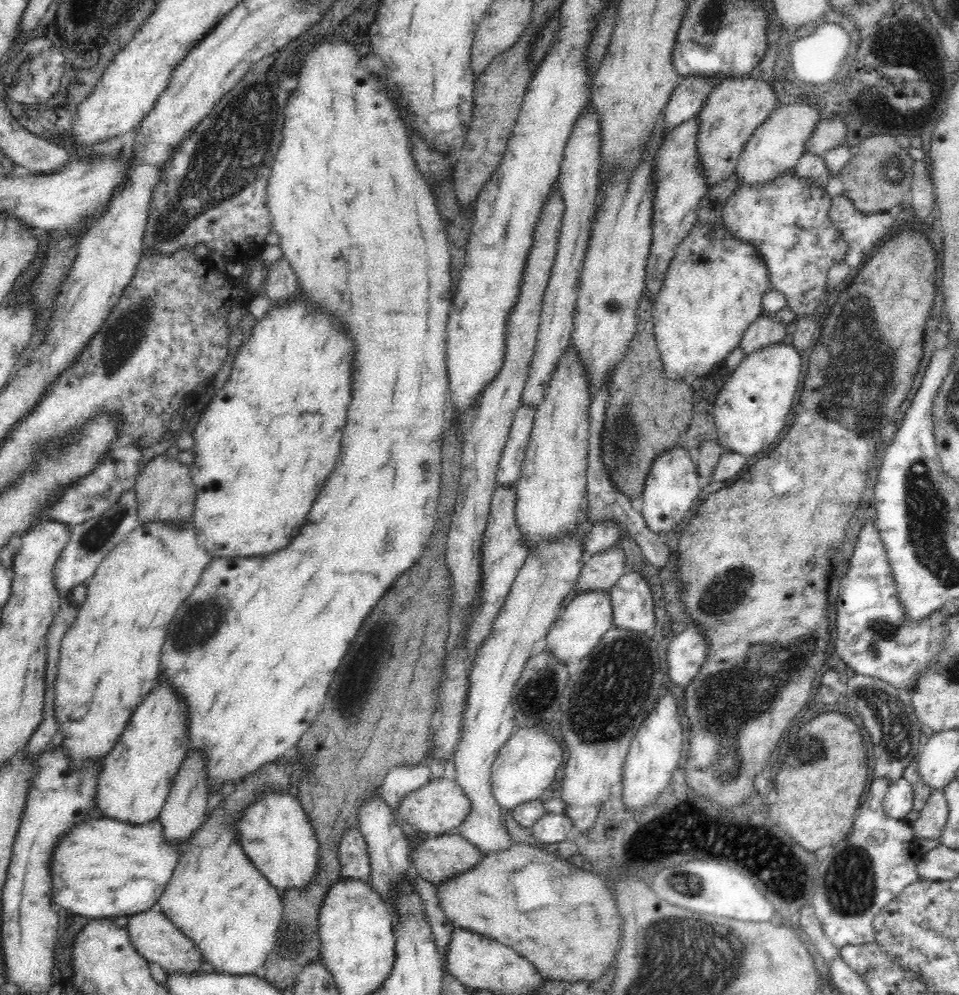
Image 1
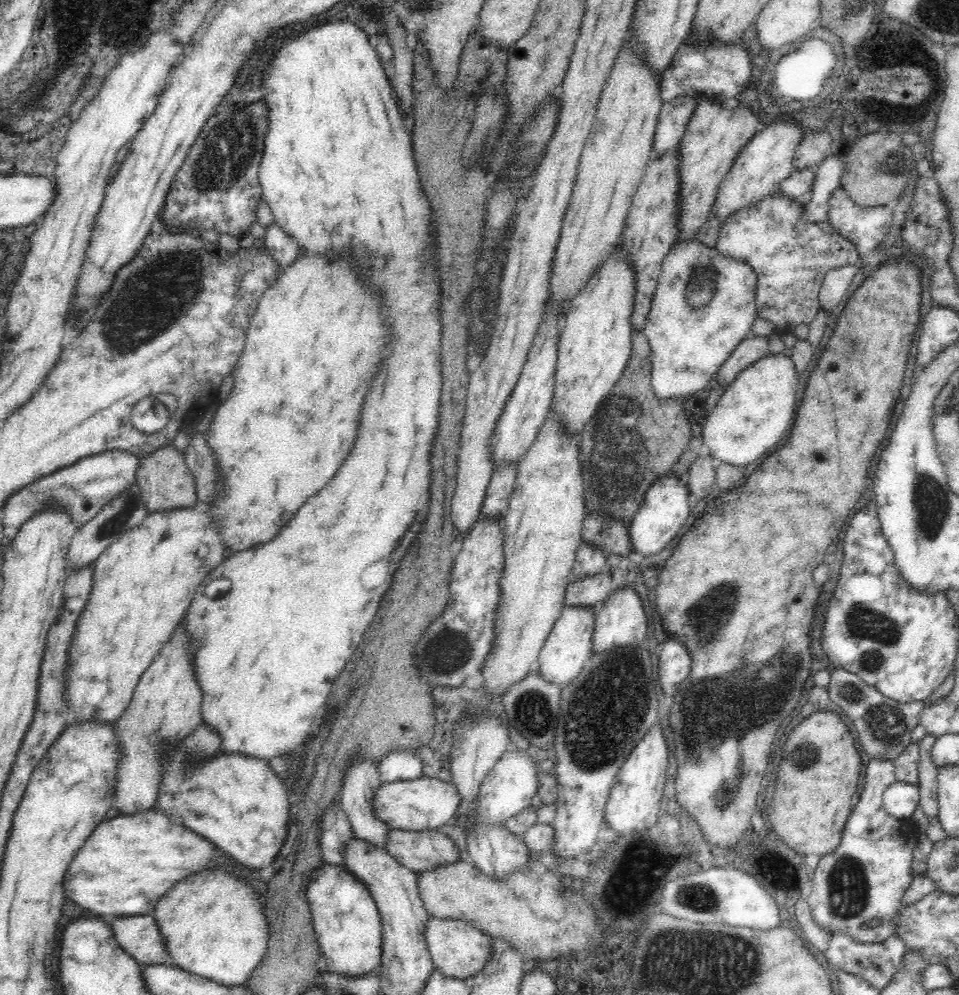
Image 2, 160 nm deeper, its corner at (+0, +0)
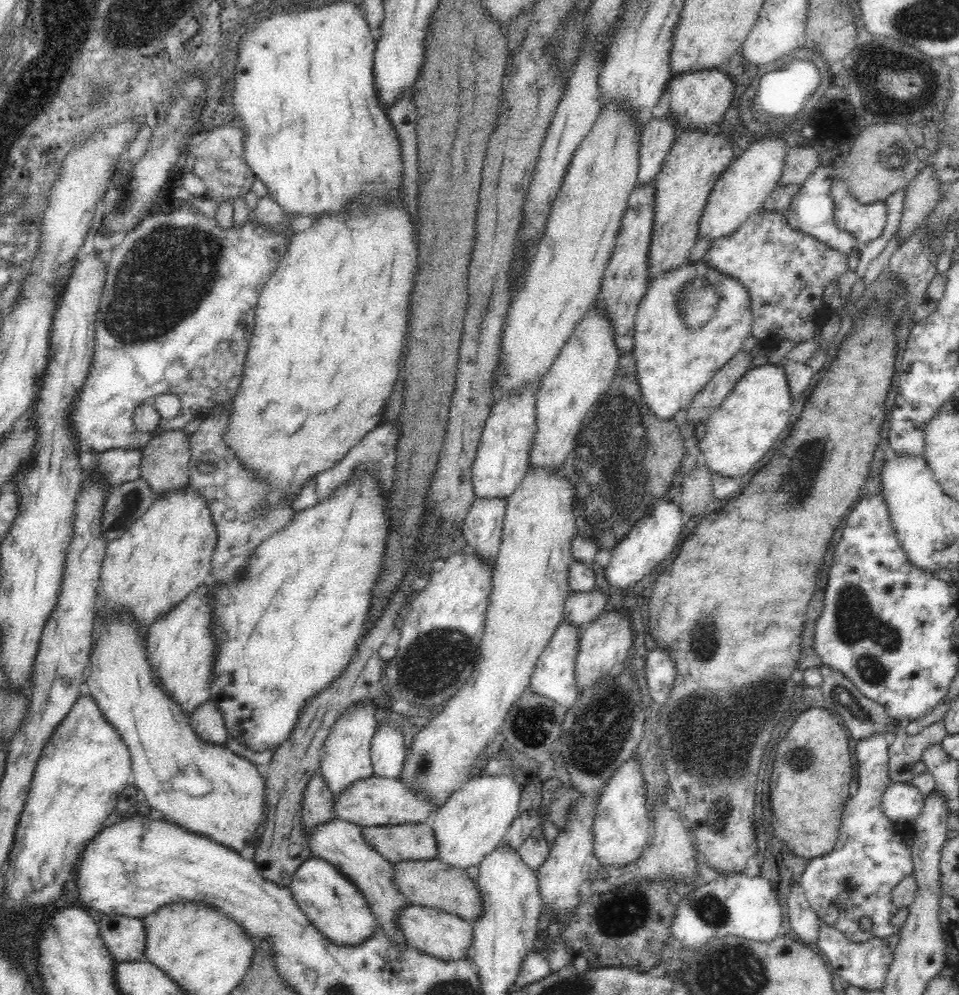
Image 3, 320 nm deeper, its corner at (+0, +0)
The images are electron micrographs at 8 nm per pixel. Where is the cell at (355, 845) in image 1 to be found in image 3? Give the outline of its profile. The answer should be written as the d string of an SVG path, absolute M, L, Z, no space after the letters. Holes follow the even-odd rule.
M314 772L308 780L308 784L302 792L302 808L300 818L303 821L303 828L310 830L312 826L318 826L322 822L334 819L332 813L332 794L326 781L320 773Z

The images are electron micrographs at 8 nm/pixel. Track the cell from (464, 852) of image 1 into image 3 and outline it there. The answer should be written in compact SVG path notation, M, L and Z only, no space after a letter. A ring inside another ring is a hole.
M429 822L364 826L362 837L386 860L436 859L436 839Z

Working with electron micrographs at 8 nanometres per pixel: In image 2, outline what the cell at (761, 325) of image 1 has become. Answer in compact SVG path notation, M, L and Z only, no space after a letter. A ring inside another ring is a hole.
M749 335L723 362L718 372L714 376L715 382L711 384L721 385L728 388L735 378L747 366L754 364L759 358L768 355L768 337L758 337Z

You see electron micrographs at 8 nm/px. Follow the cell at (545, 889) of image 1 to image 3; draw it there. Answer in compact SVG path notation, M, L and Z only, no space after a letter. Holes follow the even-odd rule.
M438 859L398 860L390 865L392 865L392 883L396 885L398 893L411 904L432 906L458 915L469 922L474 922L482 914L480 891L474 885L474 881L466 877L464 869L454 869Z

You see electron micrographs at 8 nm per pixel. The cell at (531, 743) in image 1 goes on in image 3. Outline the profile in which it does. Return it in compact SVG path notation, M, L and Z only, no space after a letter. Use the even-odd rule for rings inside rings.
M479 775L454 791L444 806L434 812L430 822L436 839L436 859L454 869L478 867L503 840L516 818L522 790L523 786L512 777Z

